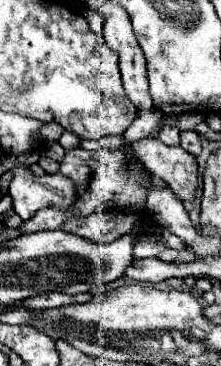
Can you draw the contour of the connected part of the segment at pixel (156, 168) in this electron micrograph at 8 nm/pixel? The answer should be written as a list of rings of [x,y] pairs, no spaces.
[[[141,139],[133,145],[139,161],[153,177],[165,181],[181,201],[193,201],[199,187],[199,163],[181,147],[169,147],[159,139]]]

